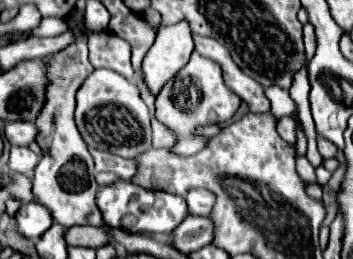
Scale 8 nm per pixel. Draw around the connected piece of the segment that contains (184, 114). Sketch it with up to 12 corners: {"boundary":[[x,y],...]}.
{"boundary":[[193,52],[155,96],[181,138],[227,122],[241,98],[219,64]]}

